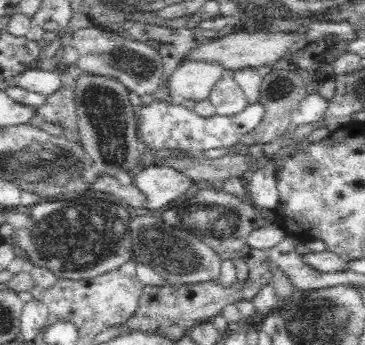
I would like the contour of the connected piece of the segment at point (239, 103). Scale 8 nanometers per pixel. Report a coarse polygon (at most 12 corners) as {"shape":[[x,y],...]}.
{"shape":[[231,74],[209,93],[215,114],[237,115],[248,101]]}

